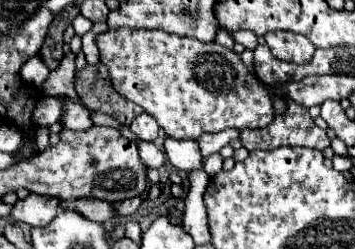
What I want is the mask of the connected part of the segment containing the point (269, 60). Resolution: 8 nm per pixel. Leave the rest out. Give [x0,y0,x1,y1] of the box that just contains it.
[255,46,321,84]

